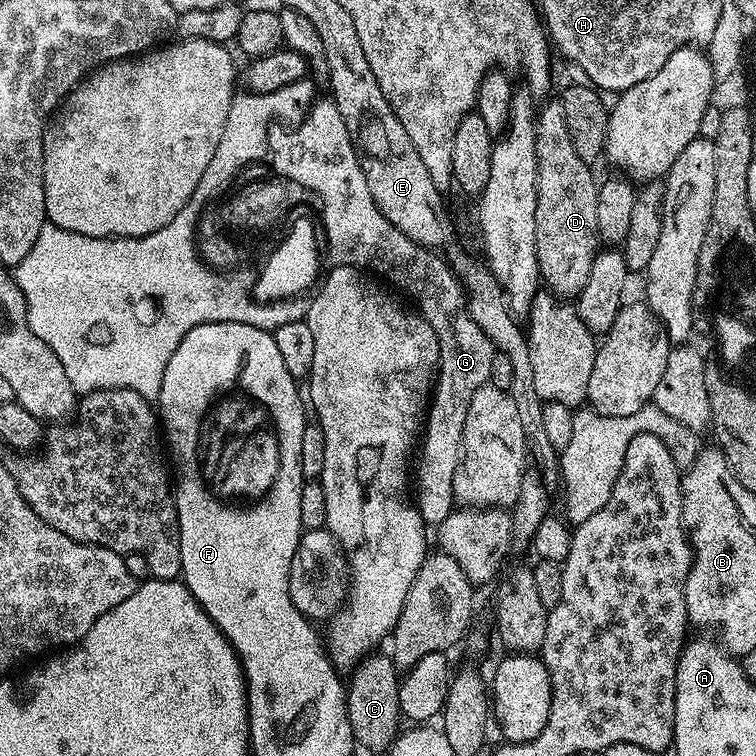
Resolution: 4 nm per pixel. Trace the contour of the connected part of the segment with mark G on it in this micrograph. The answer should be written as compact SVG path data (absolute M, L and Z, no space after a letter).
M330 98L317 99L295 126L273 123L268 130L266 152L270 160L272 156L271 171L275 175L285 176L293 185L305 184L320 199L324 207L322 236L325 241L328 239L327 263L329 260L332 266L345 264L365 269L377 277L385 276L380 278L389 285L397 284L406 295L412 296L411 303L434 326L434 334L438 334L440 367L422 428L424 453L420 456L420 469L414 472L415 483L416 480L420 483L420 493L414 496L416 509L425 525L438 526L454 511L452 483L460 467L466 414L476 391L489 383L490 362L497 351L482 332L482 326L474 322L464 285L451 263L443 260L439 251L414 243L378 210L335 102Z

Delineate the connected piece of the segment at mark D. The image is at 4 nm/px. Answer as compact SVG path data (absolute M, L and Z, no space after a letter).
M553 98L536 117L536 209L534 210L534 242L538 254L538 270L543 287L553 296L575 298L580 295L590 266L594 266L594 253L601 247L598 230L598 180L592 177L593 169L574 150L570 130L566 130L566 114L559 99Z

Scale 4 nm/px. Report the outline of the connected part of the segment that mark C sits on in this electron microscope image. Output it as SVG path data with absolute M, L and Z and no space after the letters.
M383 652L369 653L351 671L346 684L347 718L357 747L383 753L399 735L402 717L398 706L400 672L391 655Z

